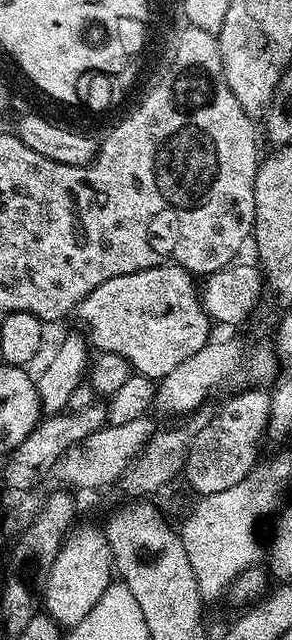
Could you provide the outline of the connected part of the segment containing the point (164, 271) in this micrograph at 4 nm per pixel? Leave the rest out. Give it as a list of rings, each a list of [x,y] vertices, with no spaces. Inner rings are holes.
[[[170,264],[105,280],[105,284],[85,296],[77,318],[83,321],[90,345],[96,351],[123,356],[134,373],[156,380],[189,360],[193,352],[201,352],[213,329],[196,279],[188,270]]]

